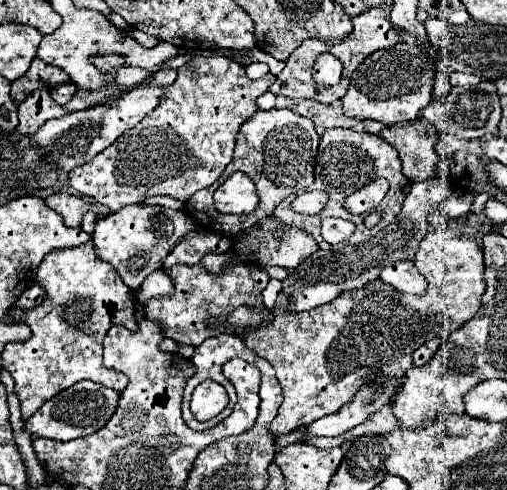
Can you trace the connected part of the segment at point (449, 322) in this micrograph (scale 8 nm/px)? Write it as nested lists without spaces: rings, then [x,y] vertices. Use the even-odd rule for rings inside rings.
[[[435,229],[427,233],[427,237],[421,241],[419,251],[415,255],[415,263],[419,263],[419,273],[425,275],[429,289],[425,295],[405,295],[395,291],[391,285],[383,281],[373,281],[371,285],[365,285],[363,289],[347,291],[333,299],[327,305],[303,311],[303,313],[285,313],[281,311],[283,305],[287,305],[287,297],[277,297],[277,317],[269,325],[259,325],[253,331],[247,331],[243,335],[243,343],[253,349],[259,357],[267,359],[275,371],[279,385],[283,389],[283,403],[279,407],[277,417],[271,421],[269,433],[273,437],[281,437],[285,433],[291,433],[303,425],[309,425],[317,421],[323,415],[337,413],[347,401],[353,399],[355,391],[371,383],[375,377],[381,375],[405,375],[405,371],[411,367],[411,353],[423,345],[431,337],[443,337],[447,339],[449,333],[453,333],[457,327],[461,327],[465,321],[469,321],[477,309],[481,307],[481,295],[485,291],[483,281],[483,251],[475,237],[463,235],[455,229]]]

